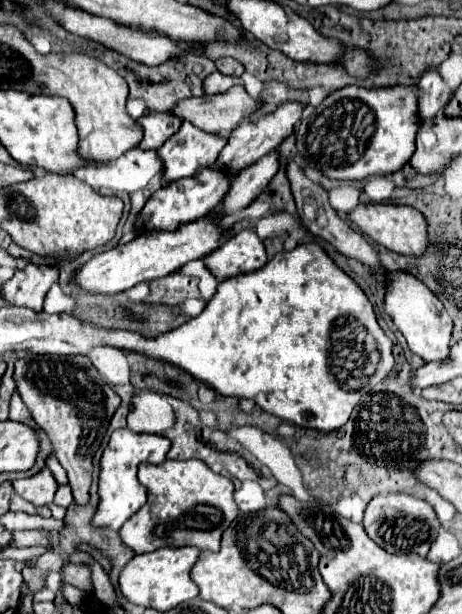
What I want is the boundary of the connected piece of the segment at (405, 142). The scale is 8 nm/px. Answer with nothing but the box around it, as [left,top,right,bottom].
[296,85,418,181]

